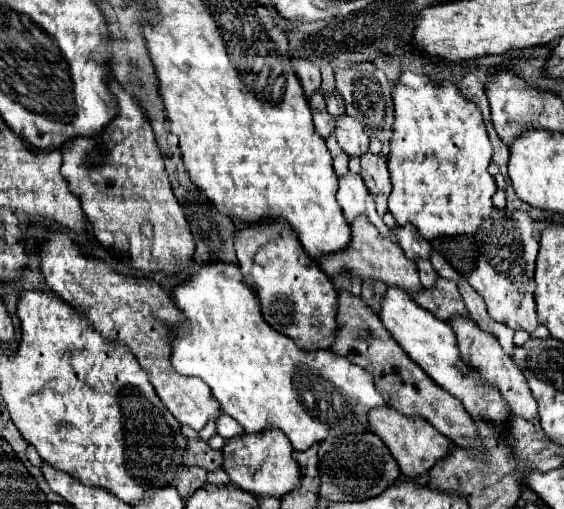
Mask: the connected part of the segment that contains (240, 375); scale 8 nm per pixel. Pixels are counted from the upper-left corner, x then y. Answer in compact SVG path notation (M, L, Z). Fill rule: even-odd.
M204 263L200 267L198 273L194 273L192 277L188 277L186 281L182 281L180 285L176 285L172 289L172 301L174 305L182 311L184 315L184 321L182 321L182 327L174 327L172 329L172 339L170 339L170 347L172 347L172 365L174 369L180 373L180 375L192 375L192 377L200 377L212 391L214 399L220 403L220 409L224 413L228 413L230 417L234 417L246 433L260 433L260 431L266 431L270 427L276 427L276 429L282 429L292 447L296 451L304 451L308 449L310 445L314 443L320 443L322 439L326 437L334 437L334 435L340 435L340 433L360 433L360 431L368 431L368 421L366 421L366 413L368 409L372 407L380 407L384 405L384 399L382 395L376 391L374 387L374 381L372 381L372 375L368 375L366 371L362 371L360 367L352 365L348 359L344 359L344 355L336 355L334 351L330 349L320 349L320 351L300 351L296 347L296 343L292 343L292 339L288 335L280 335L276 329L268 327L268 323L264 323L264 317L260 315L260 303L256 299L256 293L244 283L242 275L240 275L240 265L234 265L234 263Z

